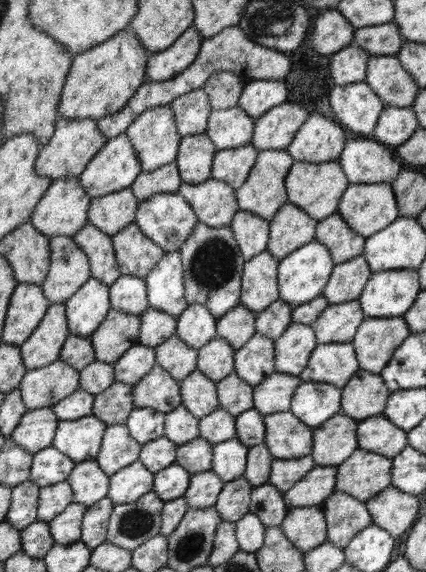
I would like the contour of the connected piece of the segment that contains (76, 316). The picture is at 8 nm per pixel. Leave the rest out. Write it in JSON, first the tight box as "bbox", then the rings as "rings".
{"bbox":[65,277,110,337],"rings":[[[90,277],[65,302],[69,334],[89,337],[110,309],[109,286]]]}

